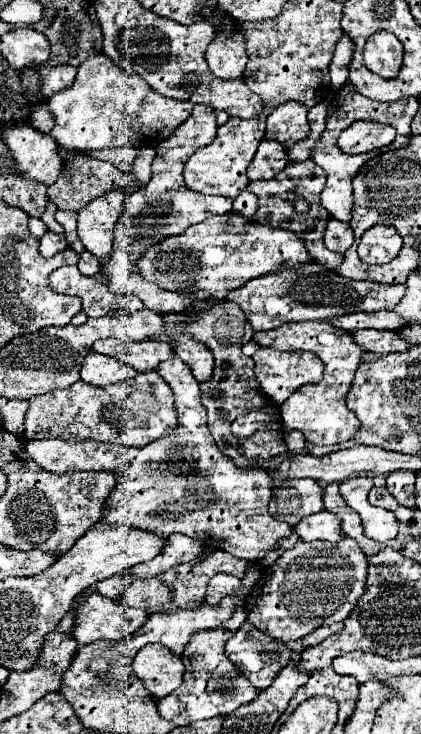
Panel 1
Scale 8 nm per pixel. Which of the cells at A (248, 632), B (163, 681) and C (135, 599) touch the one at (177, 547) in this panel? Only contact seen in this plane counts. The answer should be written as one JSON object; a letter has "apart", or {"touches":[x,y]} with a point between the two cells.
{"A":"apart","B":"apart","C":{"touches":[146,578]}}

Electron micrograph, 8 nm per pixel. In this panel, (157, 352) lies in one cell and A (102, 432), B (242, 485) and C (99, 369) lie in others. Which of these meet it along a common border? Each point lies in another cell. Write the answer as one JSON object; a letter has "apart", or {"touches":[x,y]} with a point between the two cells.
{"A":{"touches":[147,371]},"B":{"touches":[164,361]},"C":{"touches":[117,358]}}

